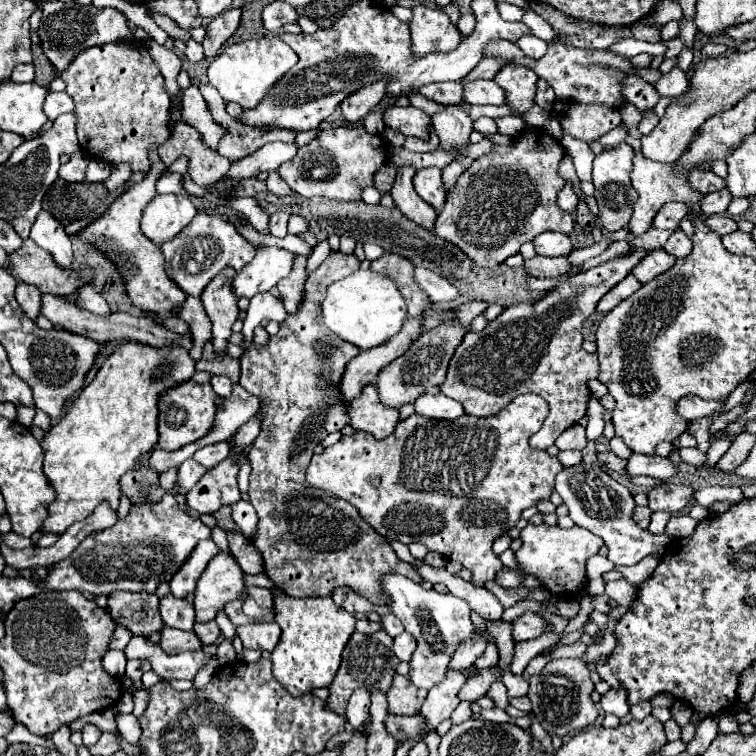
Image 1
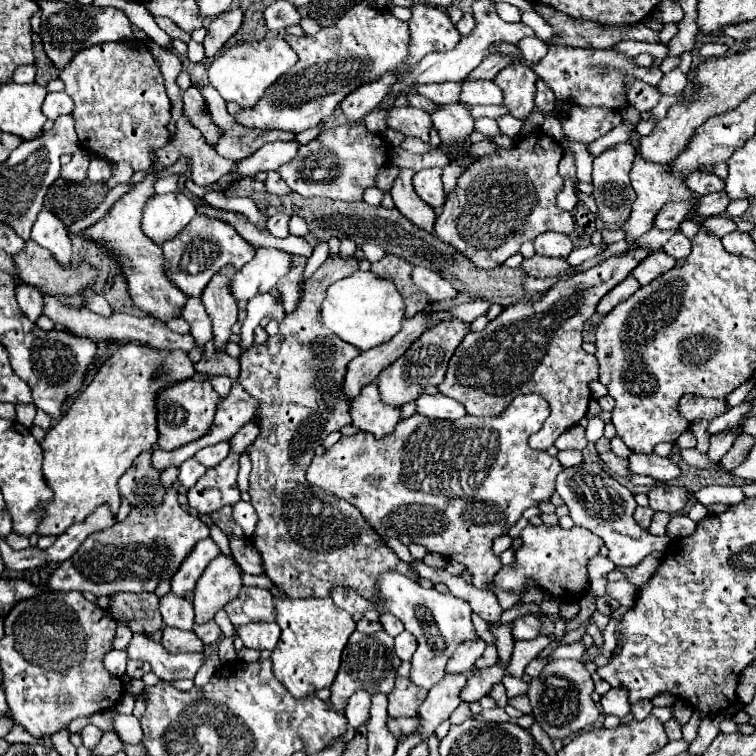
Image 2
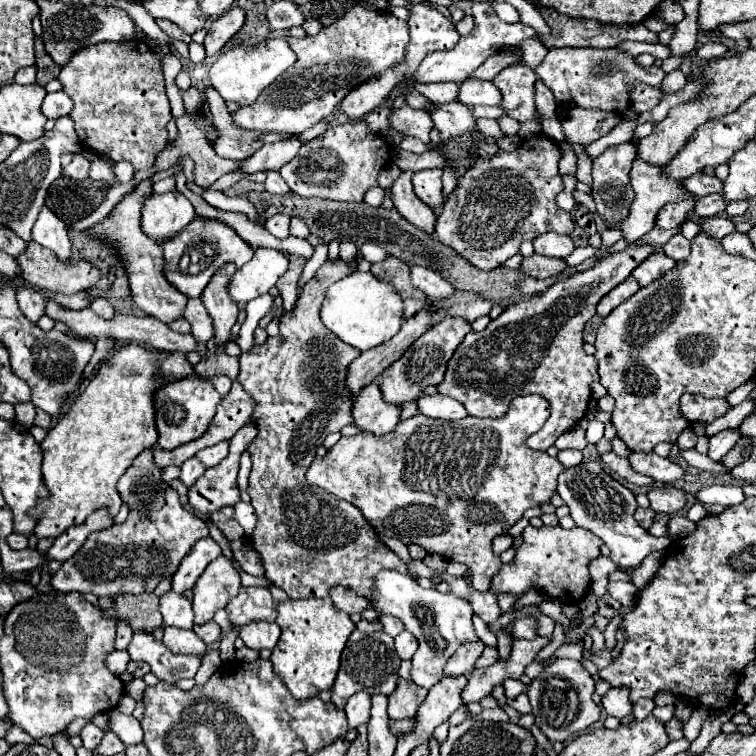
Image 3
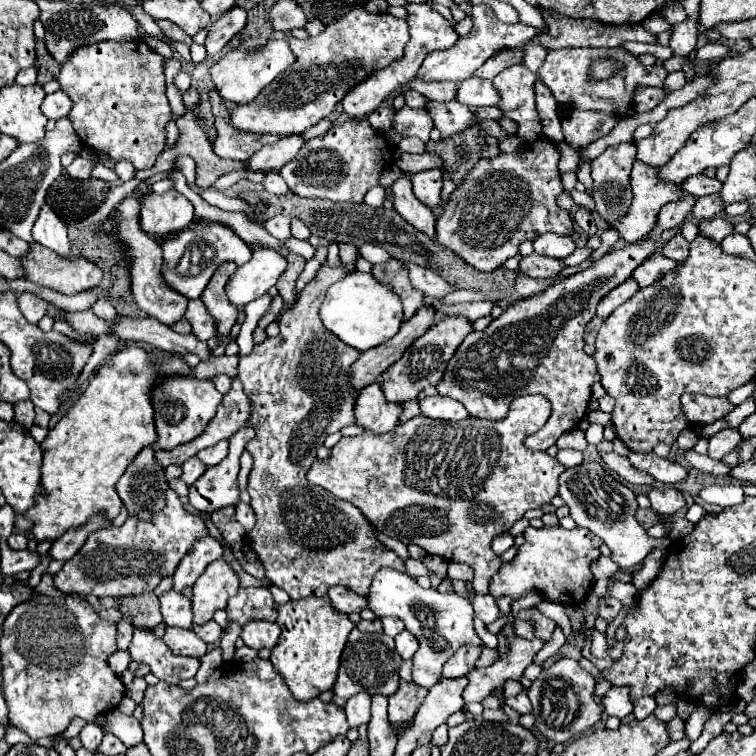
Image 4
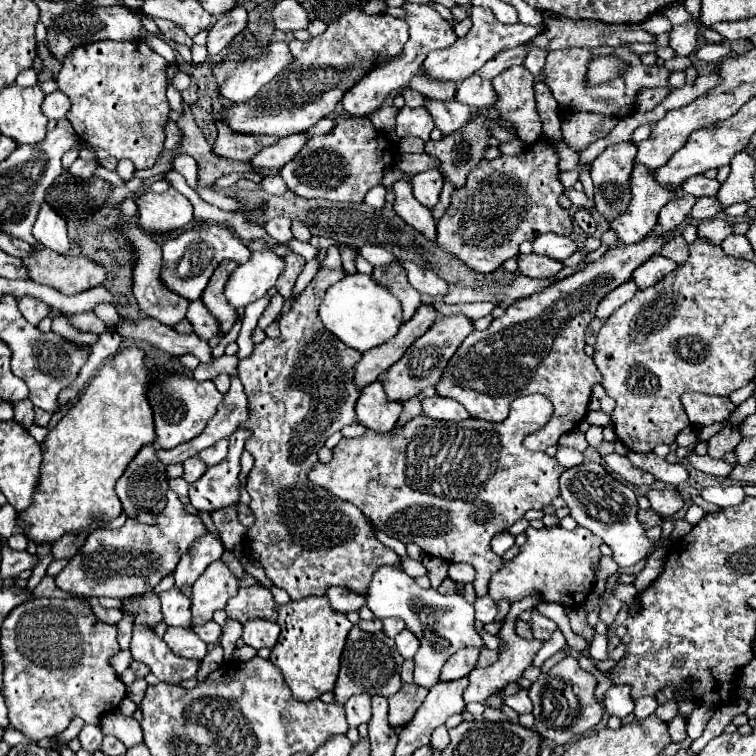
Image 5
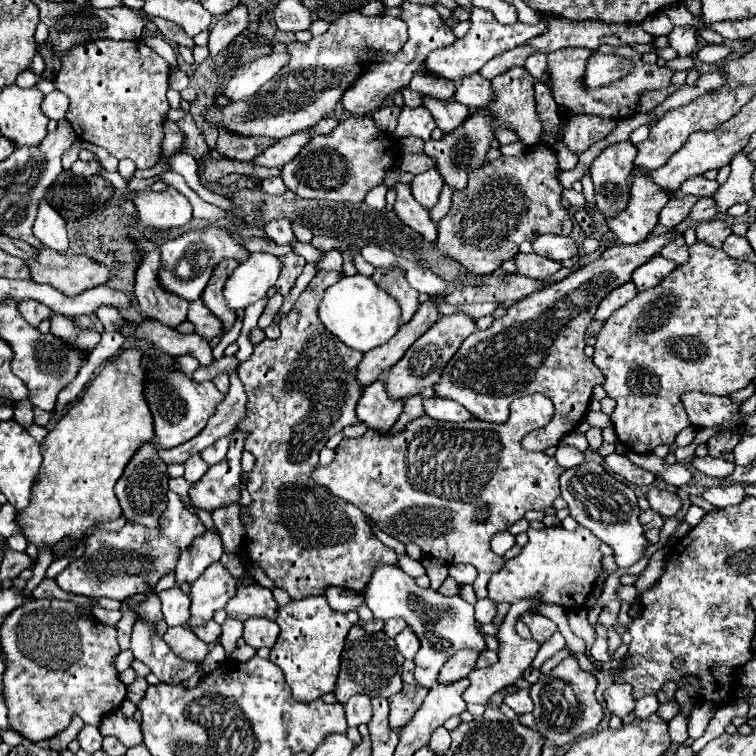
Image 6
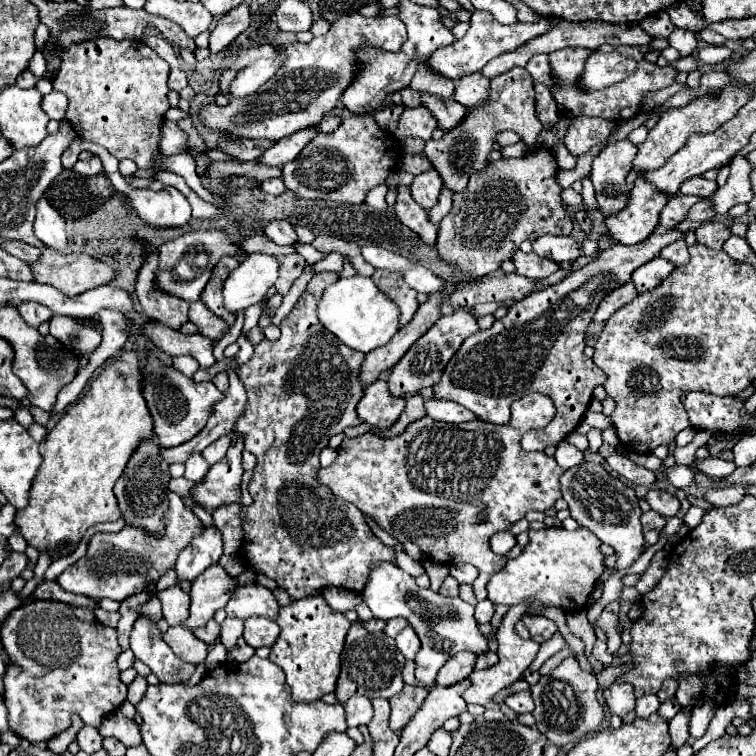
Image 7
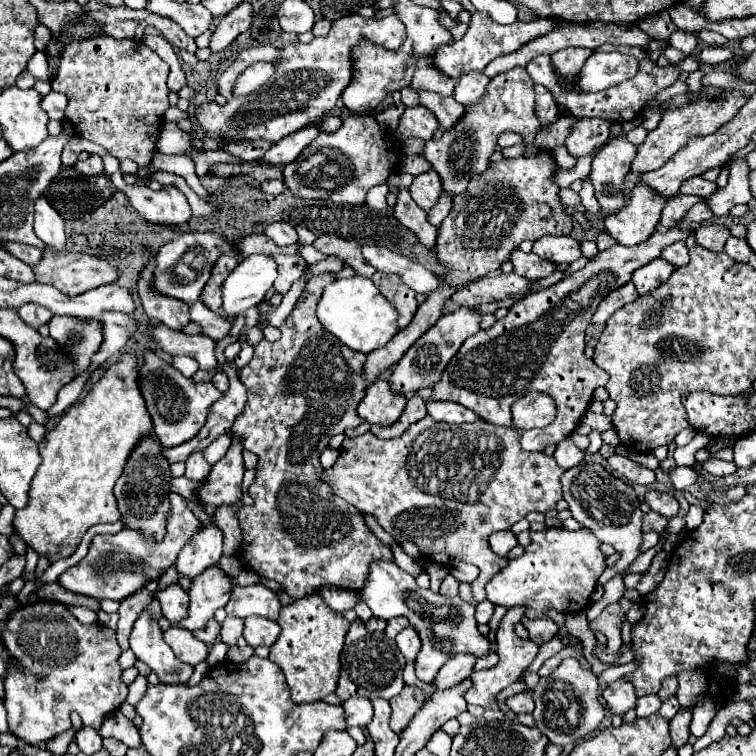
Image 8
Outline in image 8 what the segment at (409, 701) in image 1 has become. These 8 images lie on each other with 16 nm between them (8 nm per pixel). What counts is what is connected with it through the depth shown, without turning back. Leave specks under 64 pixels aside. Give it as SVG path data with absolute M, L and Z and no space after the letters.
M404 686L404 690L390 700L392 716L390 716L390 728L394 732L400 732L408 726L412 716L422 708L424 702L424 690L416 686Z

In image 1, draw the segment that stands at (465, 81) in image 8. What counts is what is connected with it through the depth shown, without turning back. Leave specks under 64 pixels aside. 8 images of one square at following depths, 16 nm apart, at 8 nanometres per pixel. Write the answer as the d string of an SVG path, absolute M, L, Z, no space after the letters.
M474 80L472 84L464 84L464 100L470 102L470 104L496 104L496 106L502 106L502 104L506 104L506 94L494 80Z

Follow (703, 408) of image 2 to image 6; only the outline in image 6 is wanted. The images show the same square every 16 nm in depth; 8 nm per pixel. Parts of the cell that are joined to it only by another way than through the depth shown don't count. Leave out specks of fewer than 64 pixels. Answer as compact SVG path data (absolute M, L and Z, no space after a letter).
M688 392L682 396L684 410L690 418L690 424L696 428L706 428L706 426L722 426L722 428L738 428L744 424L736 422L736 410L740 404L732 402L730 398L720 398L712 394L702 394L702 392Z

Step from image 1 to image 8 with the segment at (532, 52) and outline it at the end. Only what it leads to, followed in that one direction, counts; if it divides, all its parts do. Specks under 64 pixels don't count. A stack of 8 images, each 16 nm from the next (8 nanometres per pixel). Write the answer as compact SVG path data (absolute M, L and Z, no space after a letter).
M536 56L536 58L532 58L528 62L526 70L532 76L534 84L544 84L552 94L560 94L562 82L560 82L558 74L552 70L552 64L550 64L548 56Z

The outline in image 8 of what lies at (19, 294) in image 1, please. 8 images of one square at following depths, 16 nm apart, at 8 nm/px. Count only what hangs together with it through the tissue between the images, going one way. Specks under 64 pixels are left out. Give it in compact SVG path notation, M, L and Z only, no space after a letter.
M22 304L18 308L22 320L32 326L32 328L40 328L42 324L46 324L52 318L52 312L48 312L46 308L40 308L40 304Z

